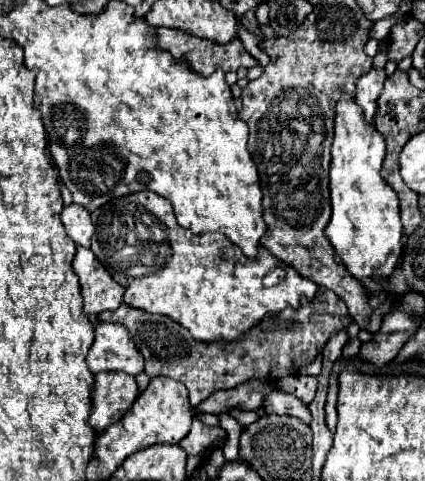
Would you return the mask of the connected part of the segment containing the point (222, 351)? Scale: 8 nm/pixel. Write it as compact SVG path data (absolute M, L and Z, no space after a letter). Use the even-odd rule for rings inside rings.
M319 287L313 299L301 299L301 307L297 309L287 307L275 315L265 315L261 323L251 327L237 341L201 343L177 333L171 335L171 319L157 319L155 331L155 315L137 311L125 303L115 311L103 311L99 315L99 321L123 323L129 329L137 349L145 357L145 373L151 379L165 375L187 385L193 407L197 407L211 393L221 389L233 389L235 385L241 385L253 377L279 381L297 375L323 351L333 331L341 331L349 327L349 323L353 323L345 303L327 287Z

